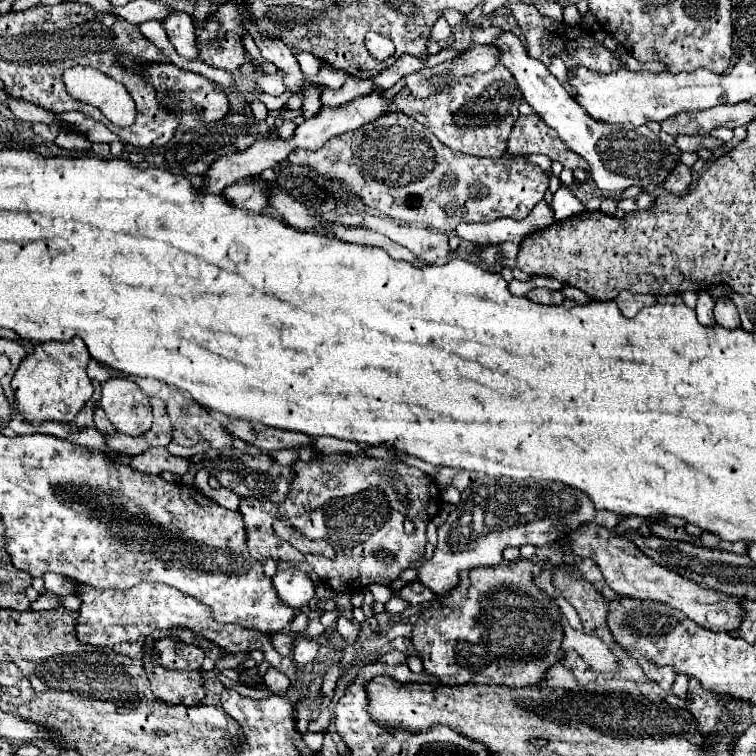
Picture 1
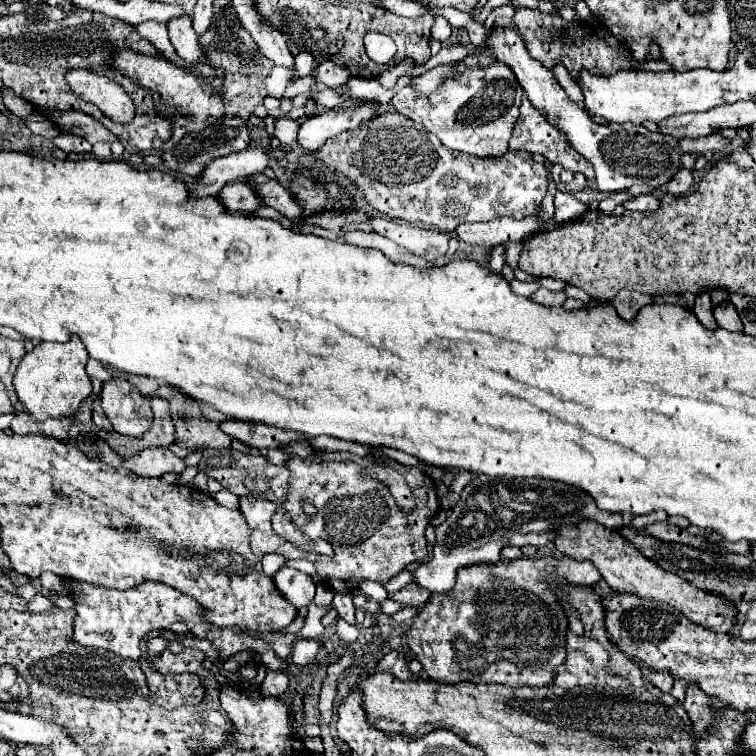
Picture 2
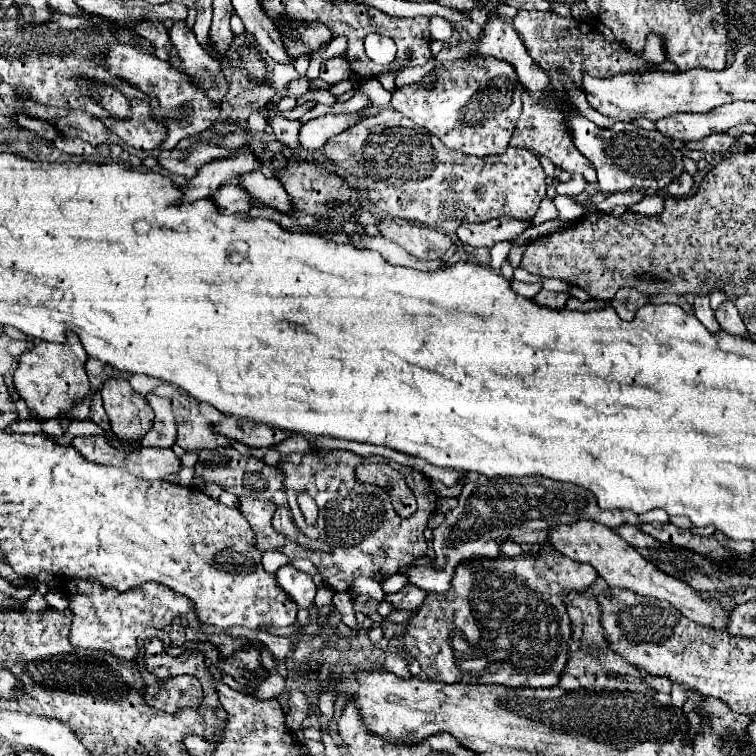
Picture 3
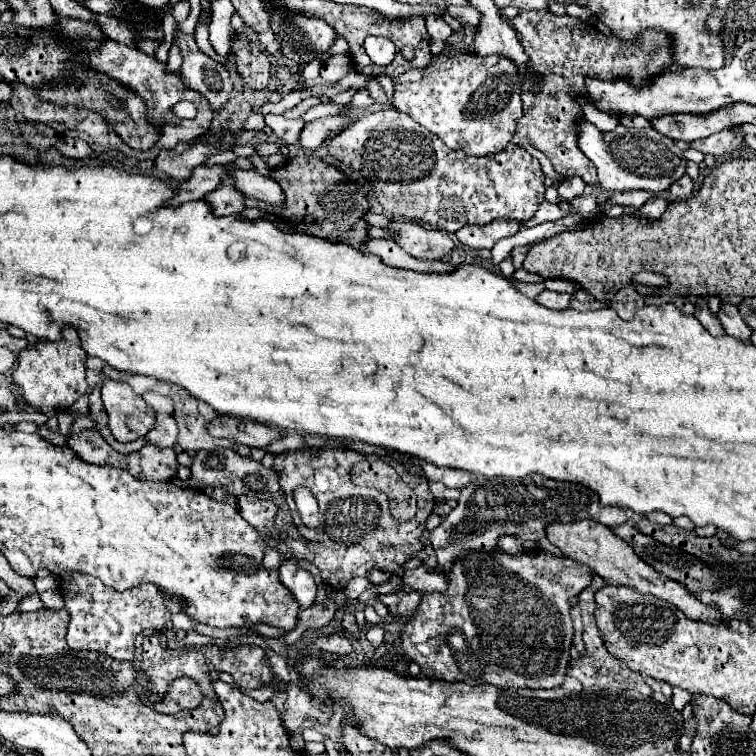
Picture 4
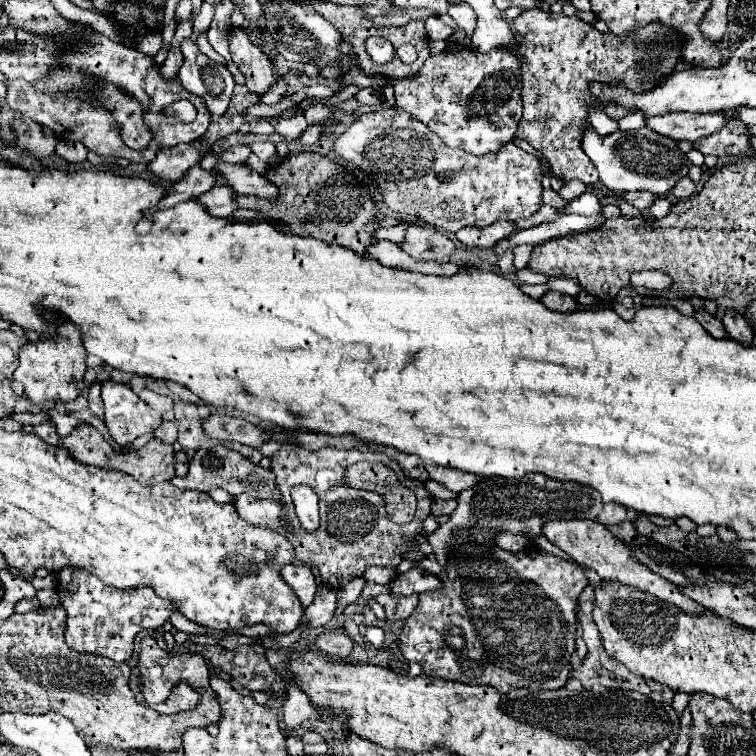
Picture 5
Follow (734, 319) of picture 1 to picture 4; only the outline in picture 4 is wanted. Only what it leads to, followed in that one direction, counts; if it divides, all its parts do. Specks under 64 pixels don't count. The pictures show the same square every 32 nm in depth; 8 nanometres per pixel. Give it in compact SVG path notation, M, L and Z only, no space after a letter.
M730 302L722 304L716 316L718 316L718 320L720 320L720 324L722 324L726 334L730 334L730 336L734 336L734 338L738 338L742 342L750 340L752 332L744 324L744 320L742 320L742 316L740 316L740 312L738 312L738 308L734 304L730 304Z

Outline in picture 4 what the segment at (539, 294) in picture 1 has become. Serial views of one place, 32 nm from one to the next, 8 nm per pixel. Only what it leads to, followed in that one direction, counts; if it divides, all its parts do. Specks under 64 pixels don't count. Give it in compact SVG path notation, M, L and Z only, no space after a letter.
M544 290L536 298L536 302L538 304L544 304L546 308L552 308L552 310L566 310L568 308L568 302L570 302L570 294L558 294L558 292Z

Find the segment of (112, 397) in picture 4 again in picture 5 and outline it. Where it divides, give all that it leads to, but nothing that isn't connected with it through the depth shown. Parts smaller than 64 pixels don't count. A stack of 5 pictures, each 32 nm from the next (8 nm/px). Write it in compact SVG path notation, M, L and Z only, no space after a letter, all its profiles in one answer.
M106 380L102 384L104 422L118 444L130 444L160 424L160 414L140 400L128 384Z

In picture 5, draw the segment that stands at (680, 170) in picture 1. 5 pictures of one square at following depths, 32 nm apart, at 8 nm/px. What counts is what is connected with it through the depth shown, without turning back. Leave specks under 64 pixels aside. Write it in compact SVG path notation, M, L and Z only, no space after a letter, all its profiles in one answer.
M684 176L684 180L680 180L674 188L672 188L672 196L676 196L678 200L684 200L684 198L690 198L692 194L694 194L694 182L688 178L688 176Z

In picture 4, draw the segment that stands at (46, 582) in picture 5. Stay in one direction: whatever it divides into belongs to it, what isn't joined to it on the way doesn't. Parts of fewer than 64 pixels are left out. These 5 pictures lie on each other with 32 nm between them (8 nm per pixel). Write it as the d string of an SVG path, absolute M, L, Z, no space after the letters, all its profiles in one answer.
M49 574L45 578L36 577L33 579L33 582L38 593L41 593L47 590L56 590L59 587L58 578L54 576L54 574Z

